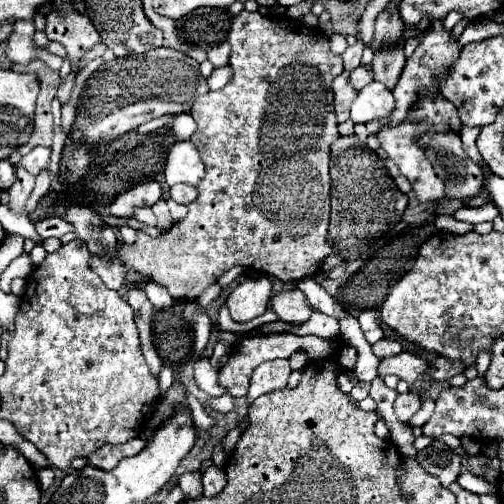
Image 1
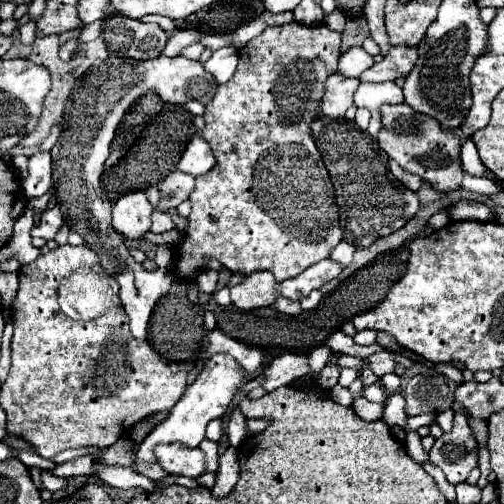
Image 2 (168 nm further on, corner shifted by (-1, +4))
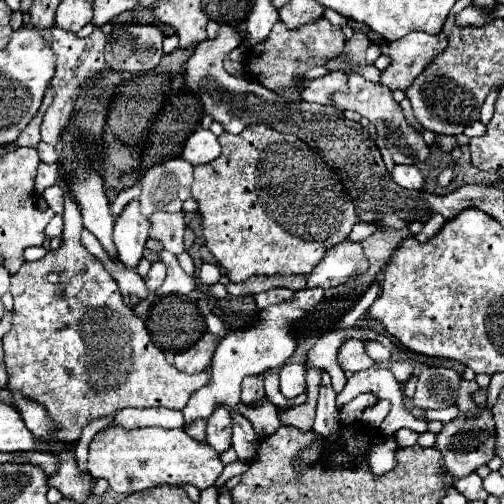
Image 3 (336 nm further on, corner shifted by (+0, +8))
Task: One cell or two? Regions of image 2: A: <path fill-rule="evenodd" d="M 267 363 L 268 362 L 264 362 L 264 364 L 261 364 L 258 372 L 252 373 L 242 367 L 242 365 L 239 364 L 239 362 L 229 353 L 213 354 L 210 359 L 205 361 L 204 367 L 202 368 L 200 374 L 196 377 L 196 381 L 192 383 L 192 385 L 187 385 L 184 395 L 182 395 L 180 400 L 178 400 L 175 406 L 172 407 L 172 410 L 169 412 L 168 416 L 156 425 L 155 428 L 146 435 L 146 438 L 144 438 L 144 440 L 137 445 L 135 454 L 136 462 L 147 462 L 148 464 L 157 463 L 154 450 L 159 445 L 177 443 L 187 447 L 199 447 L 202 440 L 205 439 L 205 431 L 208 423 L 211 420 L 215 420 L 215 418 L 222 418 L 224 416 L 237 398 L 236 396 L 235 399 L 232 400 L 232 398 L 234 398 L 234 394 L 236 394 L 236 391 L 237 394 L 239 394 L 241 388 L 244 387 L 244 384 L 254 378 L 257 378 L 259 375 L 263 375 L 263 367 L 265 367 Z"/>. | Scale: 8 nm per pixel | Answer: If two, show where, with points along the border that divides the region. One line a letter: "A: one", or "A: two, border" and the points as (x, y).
A: one

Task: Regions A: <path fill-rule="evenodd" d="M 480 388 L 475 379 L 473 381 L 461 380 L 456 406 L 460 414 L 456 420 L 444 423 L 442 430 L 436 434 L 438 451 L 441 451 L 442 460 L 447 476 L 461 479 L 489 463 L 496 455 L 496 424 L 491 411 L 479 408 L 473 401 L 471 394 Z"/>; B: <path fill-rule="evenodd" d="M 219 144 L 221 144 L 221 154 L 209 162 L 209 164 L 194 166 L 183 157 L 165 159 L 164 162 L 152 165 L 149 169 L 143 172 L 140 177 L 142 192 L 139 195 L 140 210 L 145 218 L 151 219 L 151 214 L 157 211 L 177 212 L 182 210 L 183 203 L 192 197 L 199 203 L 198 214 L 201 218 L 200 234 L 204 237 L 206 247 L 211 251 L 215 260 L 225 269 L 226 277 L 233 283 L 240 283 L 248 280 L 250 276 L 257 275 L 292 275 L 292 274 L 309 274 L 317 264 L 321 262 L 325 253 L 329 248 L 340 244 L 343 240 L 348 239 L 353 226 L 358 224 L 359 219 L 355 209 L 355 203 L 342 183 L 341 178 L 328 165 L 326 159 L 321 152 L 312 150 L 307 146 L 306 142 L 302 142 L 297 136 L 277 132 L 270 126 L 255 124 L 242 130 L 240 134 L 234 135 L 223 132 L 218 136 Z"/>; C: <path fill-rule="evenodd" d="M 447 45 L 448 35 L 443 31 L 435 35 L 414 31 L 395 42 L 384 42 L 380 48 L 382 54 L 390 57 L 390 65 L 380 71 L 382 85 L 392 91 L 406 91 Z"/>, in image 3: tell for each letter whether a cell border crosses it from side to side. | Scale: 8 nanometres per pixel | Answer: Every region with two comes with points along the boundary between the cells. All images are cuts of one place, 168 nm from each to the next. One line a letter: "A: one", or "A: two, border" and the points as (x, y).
A: one
B: two, border (194, 166), (193, 181), (190, 187), (192, 196)
C: one

